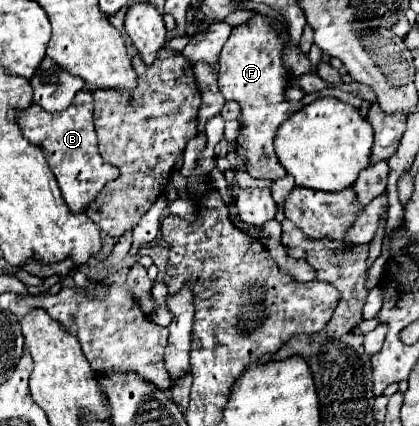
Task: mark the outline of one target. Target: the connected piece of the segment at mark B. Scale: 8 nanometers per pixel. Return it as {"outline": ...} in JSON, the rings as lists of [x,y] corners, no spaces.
{"outline":[[[81,89],[75,95],[73,103],[65,111],[59,111],[59,113],[43,111],[43,107],[33,103],[27,109],[17,113],[17,123],[21,127],[23,137],[43,149],[43,153],[49,161],[49,167],[63,193],[63,199],[71,207],[71,211],[75,211],[75,213],[85,211],[87,203],[91,199],[95,199],[99,195],[99,191],[119,175],[117,167],[109,165],[97,151],[91,91]]]}

